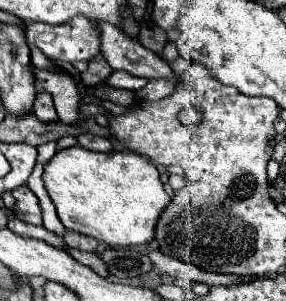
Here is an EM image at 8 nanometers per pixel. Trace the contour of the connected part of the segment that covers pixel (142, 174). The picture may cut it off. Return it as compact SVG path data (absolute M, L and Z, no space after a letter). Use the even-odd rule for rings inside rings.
M80 146L58 150L54 158L44 166L44 188L52 198L60 222L74 232L92 236L110 246L136 246L150 242L154 238L154 226L164 206L168 206L170 196L158 176L154 164L148 158L134 152L92 152Z

